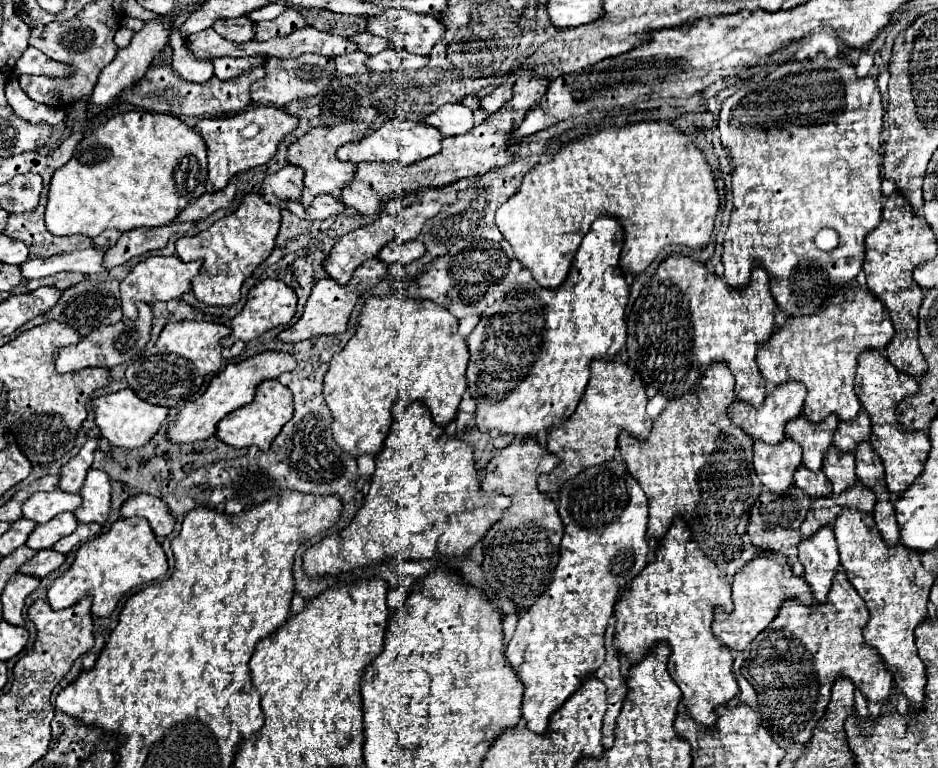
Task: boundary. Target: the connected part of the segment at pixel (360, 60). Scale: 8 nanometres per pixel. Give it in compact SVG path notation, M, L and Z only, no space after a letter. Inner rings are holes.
M353 52L349 56L339 56L335 58L335 64L337 64L337 74L339 76L345 76L345 74L365 74L369 72L367 68L367 54L363 52Z

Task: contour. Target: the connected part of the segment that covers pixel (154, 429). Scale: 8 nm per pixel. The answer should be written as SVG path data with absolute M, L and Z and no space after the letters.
M125 388L125 390L119 390L115 394L95 398L93 400L93 410L95 410L95 422L97 422L99 430L101 430L101 434L113 446L119 446L119 448L125 448L125 450L141 448L141 446L149 444L151 438L159 432L161 424L167 422L167 414L169 414L169 408L147 404L135 392L131 392L131 388Z

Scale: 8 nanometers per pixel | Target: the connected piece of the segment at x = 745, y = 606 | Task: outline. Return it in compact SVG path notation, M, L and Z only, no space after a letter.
M761 554L753 558L733 580L733 612L723 614L721 610L715 612L713 620L713 634L715 638L725 644L729 650L743 652L747 650L749 642L761 634L777 616L781 606L787 600L799 600L805 606L813 606L813 594L809 592L809 586L803 578L793 576L785 556L781 554Z

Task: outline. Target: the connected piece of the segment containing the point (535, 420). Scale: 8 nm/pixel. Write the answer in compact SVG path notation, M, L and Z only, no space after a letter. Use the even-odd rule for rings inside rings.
M601 216L585 234L569 276L557 292L545 292L545 288L531 280L525 286L509 290L483 312L479 324L467 338L471 354L467 366L467 386L477 402L477 428L481 432L527 440L543 430L565 424L585 392L589 364L593 360L613 360L625 346L625 306L629 286L619 270L621 244L623 230L617 220Z

